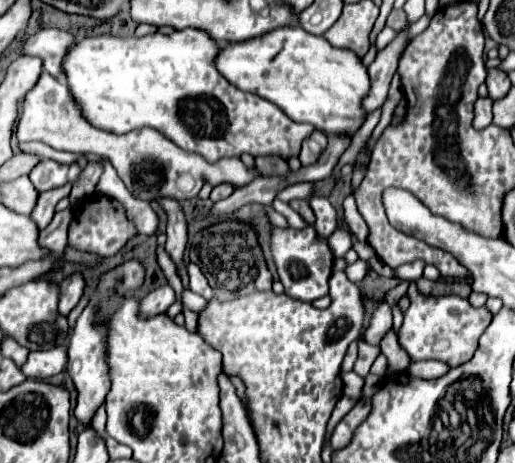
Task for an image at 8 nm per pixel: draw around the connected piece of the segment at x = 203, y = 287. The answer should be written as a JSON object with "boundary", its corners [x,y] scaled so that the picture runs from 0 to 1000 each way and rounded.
{"boundary":[[[373,566],[365,570],[365,596],[369,596],[369,626],[388,635],[388,639],[396,639],[400,648],[408,648],[412,644],[412,622],[404,618],[392,583],[381,570],[373,570]]]}

